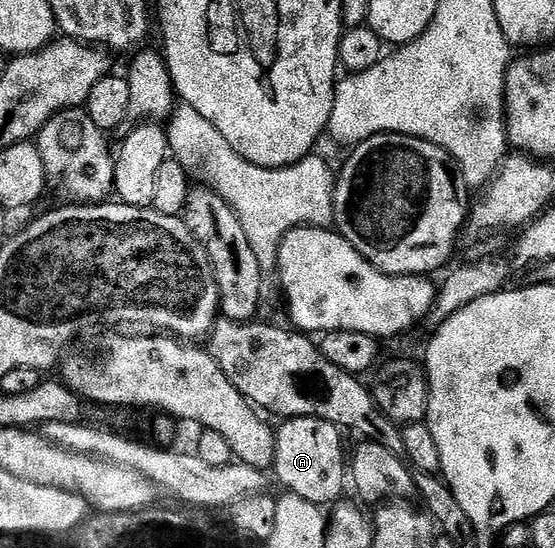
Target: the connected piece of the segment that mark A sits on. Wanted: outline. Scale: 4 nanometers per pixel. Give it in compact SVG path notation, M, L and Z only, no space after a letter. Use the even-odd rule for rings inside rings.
M291 417L282 420L280 425L276 430L277 446L272 467L278 483L292 496L322 507L340 502L345 485L347 489L347 449L345 453L342 430L318 417Z

